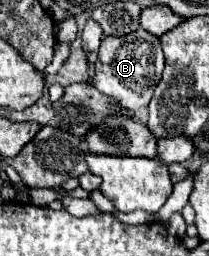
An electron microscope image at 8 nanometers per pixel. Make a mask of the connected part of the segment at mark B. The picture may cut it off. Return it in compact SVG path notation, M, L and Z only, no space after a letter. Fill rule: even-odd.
M137 29L127 37L103 37L99 47L99 59L95 63L93 85L111 97L117 97L127 109L143 109L149 105L153 97L153 89L157 87L163 73L165 57L161 51L161 43L155 35L145 29Z

